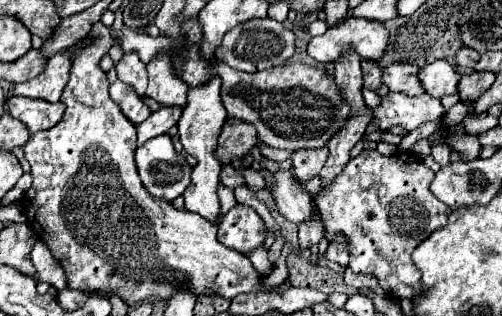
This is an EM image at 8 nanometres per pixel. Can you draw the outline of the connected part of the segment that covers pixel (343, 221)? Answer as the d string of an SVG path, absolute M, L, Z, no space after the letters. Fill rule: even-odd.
M363 150L357 158L351 158L349 164L343 168L343 172L331 184L327 184L323 192L317 196L317 208L321 212L327 236L341 232L349 238L349 252L351 252L349 268L361 274L375 274L379 286L389 296L413 298L421 290L419 286L421 272L411 262L411 252L417 248L421 240L425 240L425 228L427 234L431 234L433 230L443 228L447 224L451 208L431 194L429 184L433 176L435 176L433 170L427 168L421 162L421 158L413 154L383 156L377 150Z

